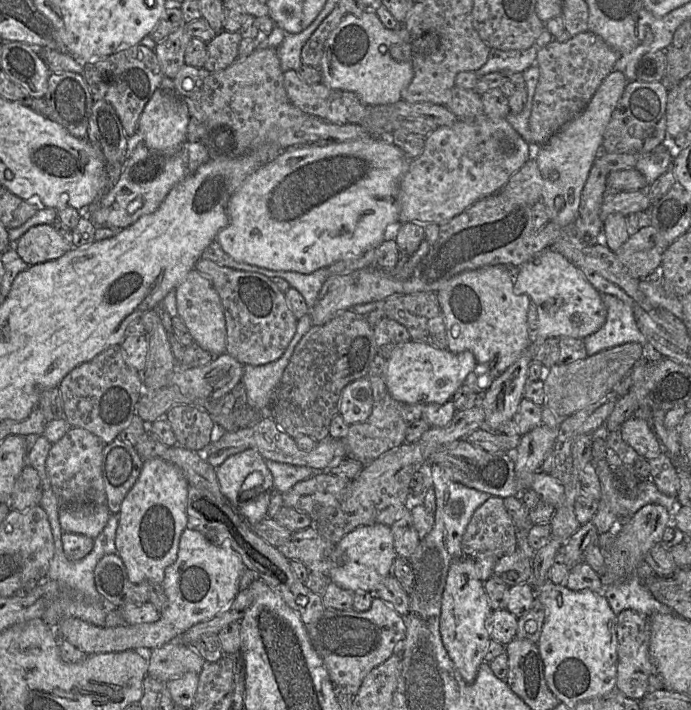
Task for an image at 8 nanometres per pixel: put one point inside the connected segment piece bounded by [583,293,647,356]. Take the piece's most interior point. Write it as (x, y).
(620, 327)

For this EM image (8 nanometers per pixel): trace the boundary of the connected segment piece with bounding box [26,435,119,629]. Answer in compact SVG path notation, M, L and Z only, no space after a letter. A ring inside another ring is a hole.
M45 436L37 437L34 446L27 454L27 464L32 466L39 474L42 483L42 498L39 503L40 507L46 512L51 526L54 539L54 555L50 562L47 579L56 581L67 594L54 598L47 606L42 619L51 628L57 629L59 622L63 618L75 617L87 623L99 627L105 627L106 616L110 610L110 603L97 591L94 581L94 570L97 563L106 555L117 553L115 546L116 530L118 526L119 515L112 514L109 516L108 522L101 533L94 539L94 545L89 554L77 561L69 560L62 546L62 529L59 523L59 503L54 494L50 480L46 471L46 459L53 444L50 443Z

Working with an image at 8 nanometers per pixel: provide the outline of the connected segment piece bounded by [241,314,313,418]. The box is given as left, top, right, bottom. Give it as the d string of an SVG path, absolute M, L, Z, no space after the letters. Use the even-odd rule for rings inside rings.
M310 314L304 315L298 319L296 333L279 359L264 365L244 365L241 382L246 389L247 405L260 411L263 418L267 418L267 405L296 345L312 326Z

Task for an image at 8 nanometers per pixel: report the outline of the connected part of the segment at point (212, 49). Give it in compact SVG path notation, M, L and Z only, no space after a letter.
M222 30L207 43L207 58L203 66L214 73L230 66L238 58L238 48L242 40L239 32Z

